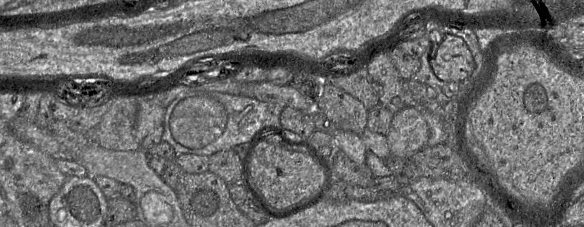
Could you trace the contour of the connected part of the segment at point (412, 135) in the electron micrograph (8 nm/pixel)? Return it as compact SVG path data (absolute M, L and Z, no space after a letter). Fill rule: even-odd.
M404 107L394 114L386 137L391 155L410 159L427 146L429 127L418 108Z

